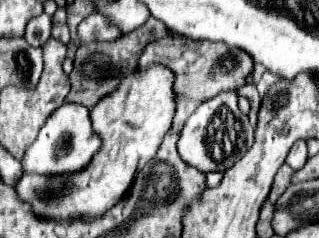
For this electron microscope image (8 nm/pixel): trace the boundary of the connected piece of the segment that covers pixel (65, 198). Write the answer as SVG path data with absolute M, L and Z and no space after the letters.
M152 64L144 72L136 68L122 76L120 84L98 100L92 108L92 126L100 132L104 148L94 156L92 164L76 176L22 176L16 192L28 200L40 216L98 216L112 208L130 188L138 164L140 168L156 156L162 138L172 126L178 98L174 94L174 74L164 64Z

